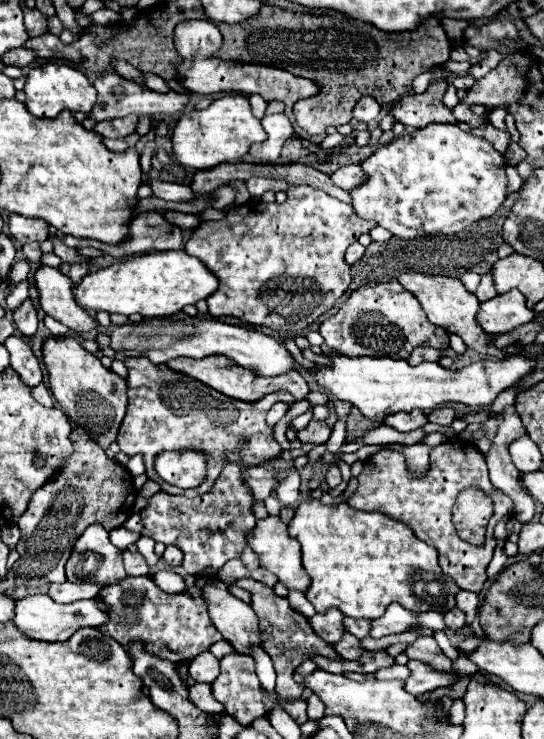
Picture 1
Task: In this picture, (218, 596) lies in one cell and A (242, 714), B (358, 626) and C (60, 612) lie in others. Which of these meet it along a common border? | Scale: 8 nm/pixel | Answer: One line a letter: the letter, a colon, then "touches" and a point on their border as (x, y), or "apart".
A: touches (241, 652)
B: apart
C: apart

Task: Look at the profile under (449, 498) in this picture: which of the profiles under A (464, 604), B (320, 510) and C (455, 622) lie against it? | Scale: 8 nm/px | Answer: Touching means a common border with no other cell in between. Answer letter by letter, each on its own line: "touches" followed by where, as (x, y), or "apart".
A: touches (471, 591)
B: touches (415, 535)
C: apart

